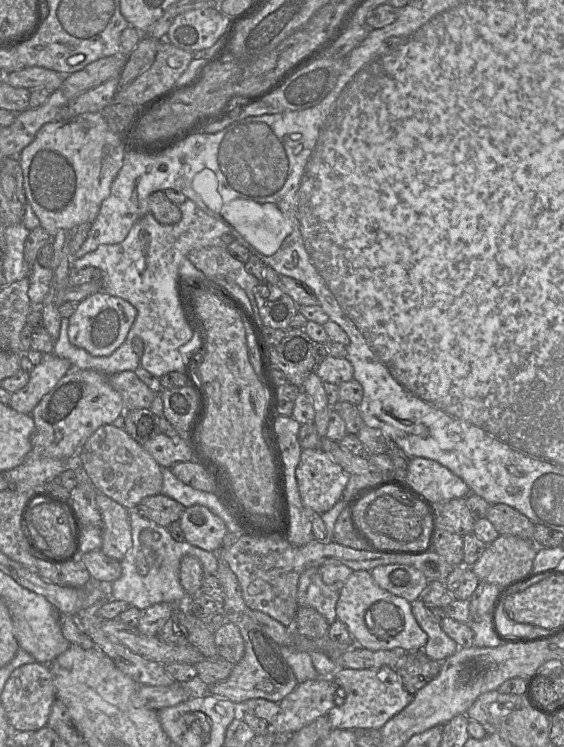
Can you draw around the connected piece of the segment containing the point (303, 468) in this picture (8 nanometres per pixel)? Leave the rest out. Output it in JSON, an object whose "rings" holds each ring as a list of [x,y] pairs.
{"rings":[[[319,448],[303,449],[295,471],[302,503],[318,514],[340,500],[349,476]]]}

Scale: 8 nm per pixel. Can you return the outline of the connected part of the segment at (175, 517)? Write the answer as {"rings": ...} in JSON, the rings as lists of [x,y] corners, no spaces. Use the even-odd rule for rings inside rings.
{"rings":[[[160,493],[143,498],[136,509],[144,518],[167,527],[172,522],[179,521],[186,507]]]}

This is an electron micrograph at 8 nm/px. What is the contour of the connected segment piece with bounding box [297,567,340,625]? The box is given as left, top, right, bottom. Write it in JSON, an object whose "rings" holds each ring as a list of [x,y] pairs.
{"rings":[[[319,567],[305,570],[299,577],[297,588],[298,607],[311,607],[317,610],[329,625],[337,619],[336,604],[339,590],[325,584]]]}

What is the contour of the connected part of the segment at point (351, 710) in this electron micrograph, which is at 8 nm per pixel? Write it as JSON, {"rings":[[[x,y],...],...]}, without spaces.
{"rings":[[[385,665],[369,669],[339,667],[328,678],[337,686],[336,695],[340,696],[327,713],[332,729],[380,729],[391,717],[404,709],[413,697],[402,685],[396,669]]]}

